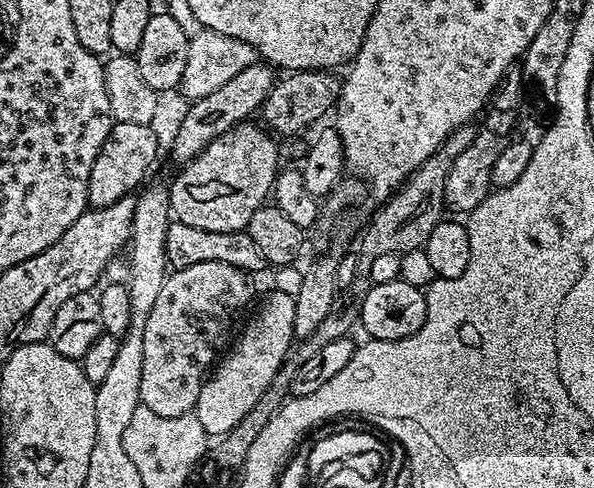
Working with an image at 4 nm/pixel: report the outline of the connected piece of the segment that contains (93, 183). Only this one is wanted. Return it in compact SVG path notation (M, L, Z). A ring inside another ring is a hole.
M114 121L111 124L108 139L104 147L100 147L96 163L92 163L92 179L88 179L88 202L93 208L103 209L116 203L116 199L131 196L147 180L146 172L158 157L158 137L154 128L153 124L144 123Z

